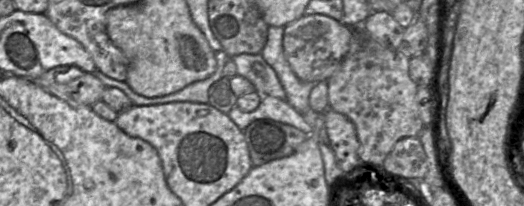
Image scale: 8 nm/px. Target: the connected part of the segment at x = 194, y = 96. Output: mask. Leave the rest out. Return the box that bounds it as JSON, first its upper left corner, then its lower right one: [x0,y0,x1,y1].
[93,49,230,106]

